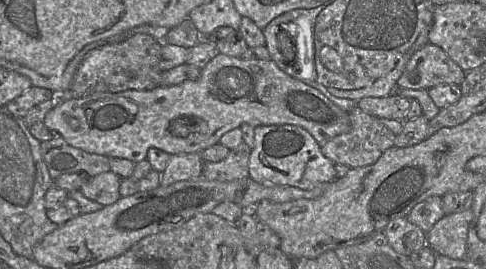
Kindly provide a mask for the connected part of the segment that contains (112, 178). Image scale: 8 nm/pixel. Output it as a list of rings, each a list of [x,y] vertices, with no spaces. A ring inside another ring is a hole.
[[[112,171],[104,172],[94,177],[90,177],[79,189],[88,199],[102,204],[112,205],[120,198],[119,186],[121,177]]]

